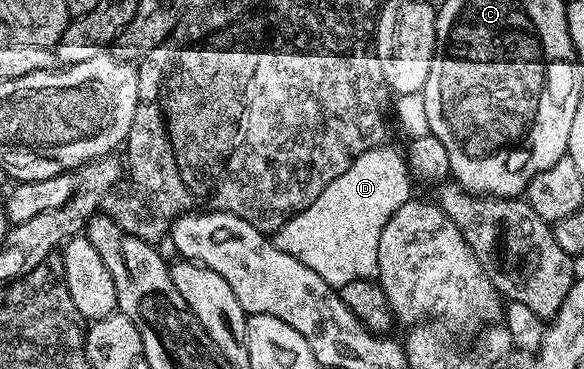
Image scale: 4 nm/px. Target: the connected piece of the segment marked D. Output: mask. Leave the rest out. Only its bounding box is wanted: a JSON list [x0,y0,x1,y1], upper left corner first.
[273,143,413,287]

